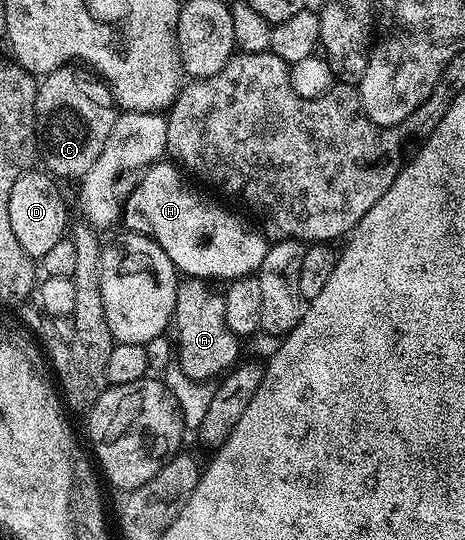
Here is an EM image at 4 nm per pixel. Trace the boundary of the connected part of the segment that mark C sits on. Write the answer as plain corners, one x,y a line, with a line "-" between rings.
68,66
59,68
56,72
49,72
38,81
38,86
35,103
35,138
38,147
43,147
42,167
60,181
78,181
86,172
93,170
93,162
101,158
101,150
105,150
105,142
109,142
109,130
113,130
113,122
117,115
113,107
111,89
98,76
79,66

